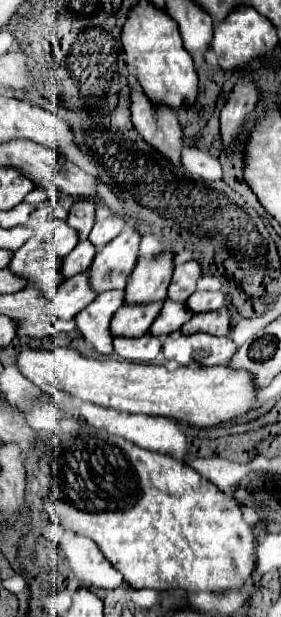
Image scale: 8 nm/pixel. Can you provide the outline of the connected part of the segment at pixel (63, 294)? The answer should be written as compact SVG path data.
M87 272L77 274L59 286L59 290L57 290L57 314L59 314L59 318L73 320L75 314L79 314L83 310L83 306L91 304L91 300L95 300L95 292L91 292Z

